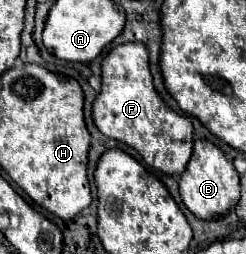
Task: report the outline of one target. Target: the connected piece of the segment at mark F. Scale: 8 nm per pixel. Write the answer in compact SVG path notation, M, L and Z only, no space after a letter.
M130 42L116 46L102 60L102 90L94 100L92 118L96 128L140 152L144 162L164 174L182 174L190 154L194 128L186 116L176 114L158 96L150 74L150 52L146 44Z

